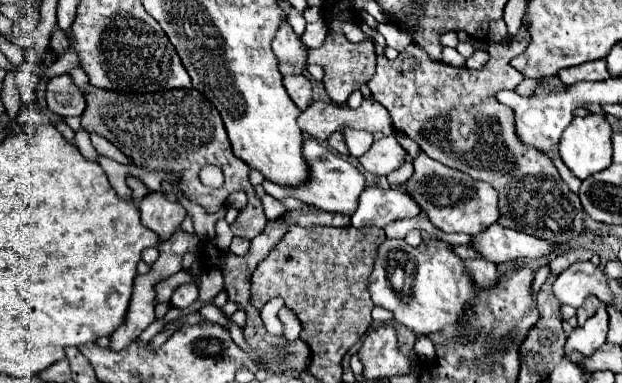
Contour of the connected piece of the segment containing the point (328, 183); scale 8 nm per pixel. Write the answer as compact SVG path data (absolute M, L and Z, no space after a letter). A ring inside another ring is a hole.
M304 140L302 144L302 156L306 160L308 166L308 180L302 186L282 186L282 184L274 184L270 180L264 180L262 186L266 190L266 194L282 200L282 198L298 198L310 206L322 208L326 212L340 212L340 214L352 214L356 210L358 204L358 196L362 194L362 190L366 188L366 180L364 176L352 166L348 164L340 154L330 152L330 148L318 140Z

